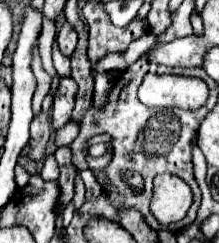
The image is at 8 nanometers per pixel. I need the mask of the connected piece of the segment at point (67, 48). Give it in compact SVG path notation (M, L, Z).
M65 22L65 24L59 28L59 32L57 32L57 42L59 42L59 48L61 48L61 52L63 52L65 56L71 56L71 54L73 54L75 46L77 46L77 32L75 32L75 28L73 28L69 22Z

